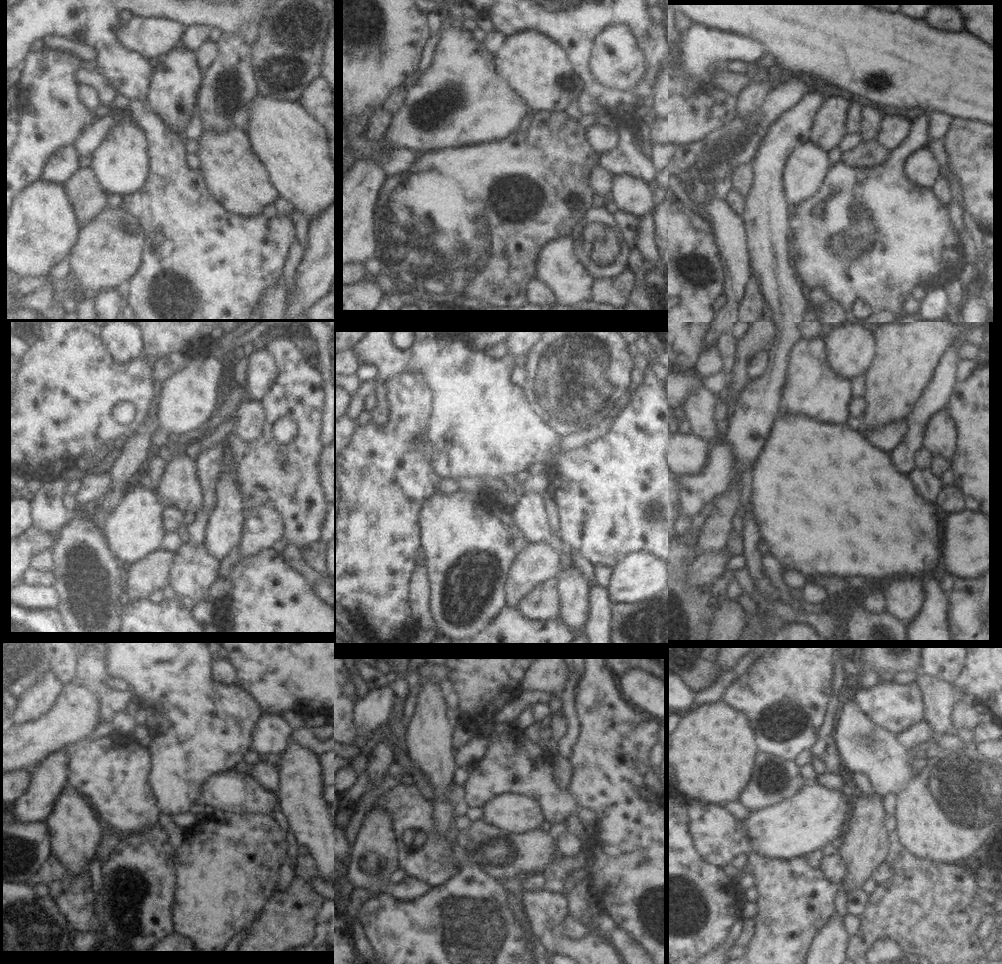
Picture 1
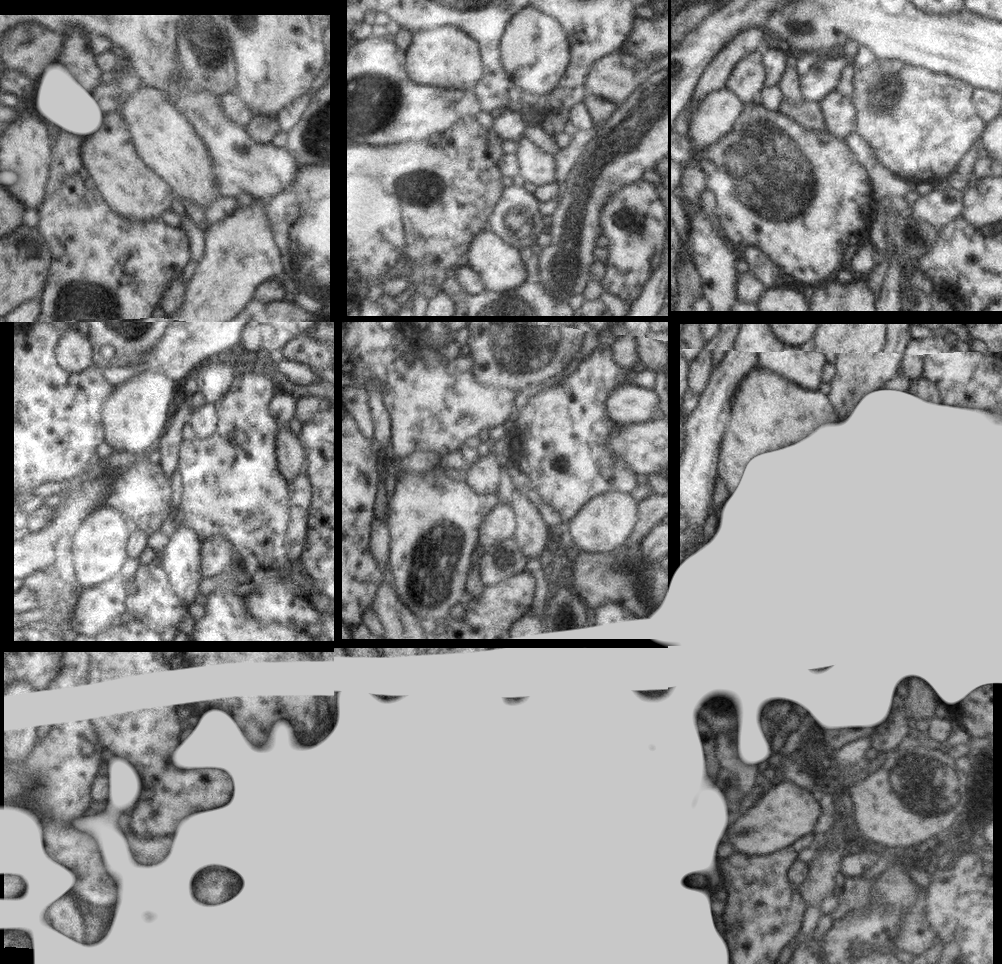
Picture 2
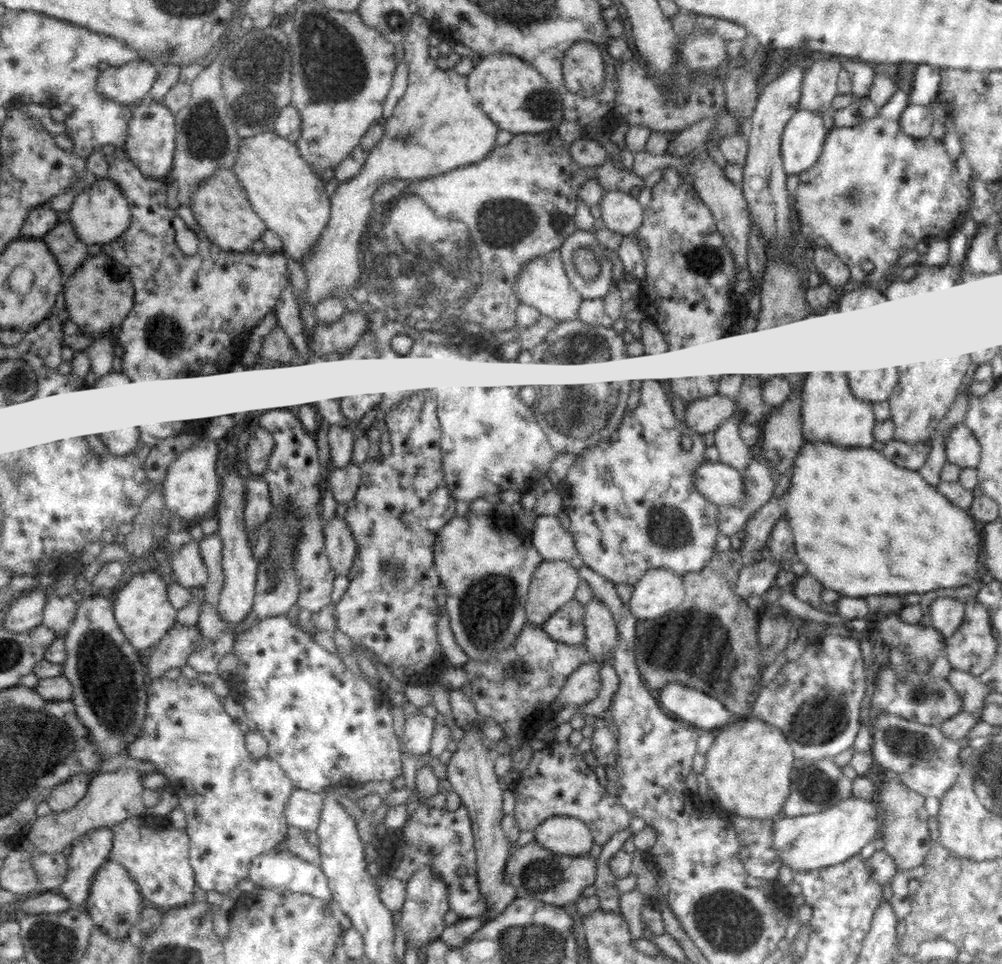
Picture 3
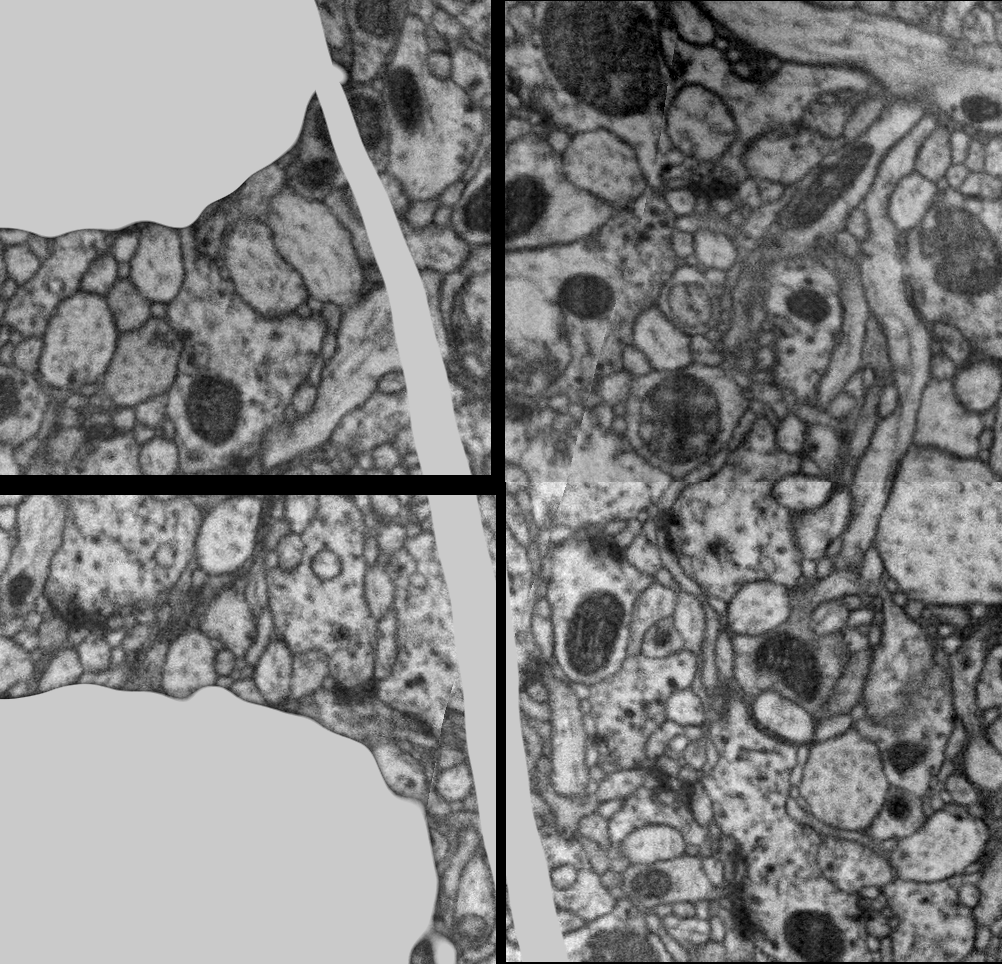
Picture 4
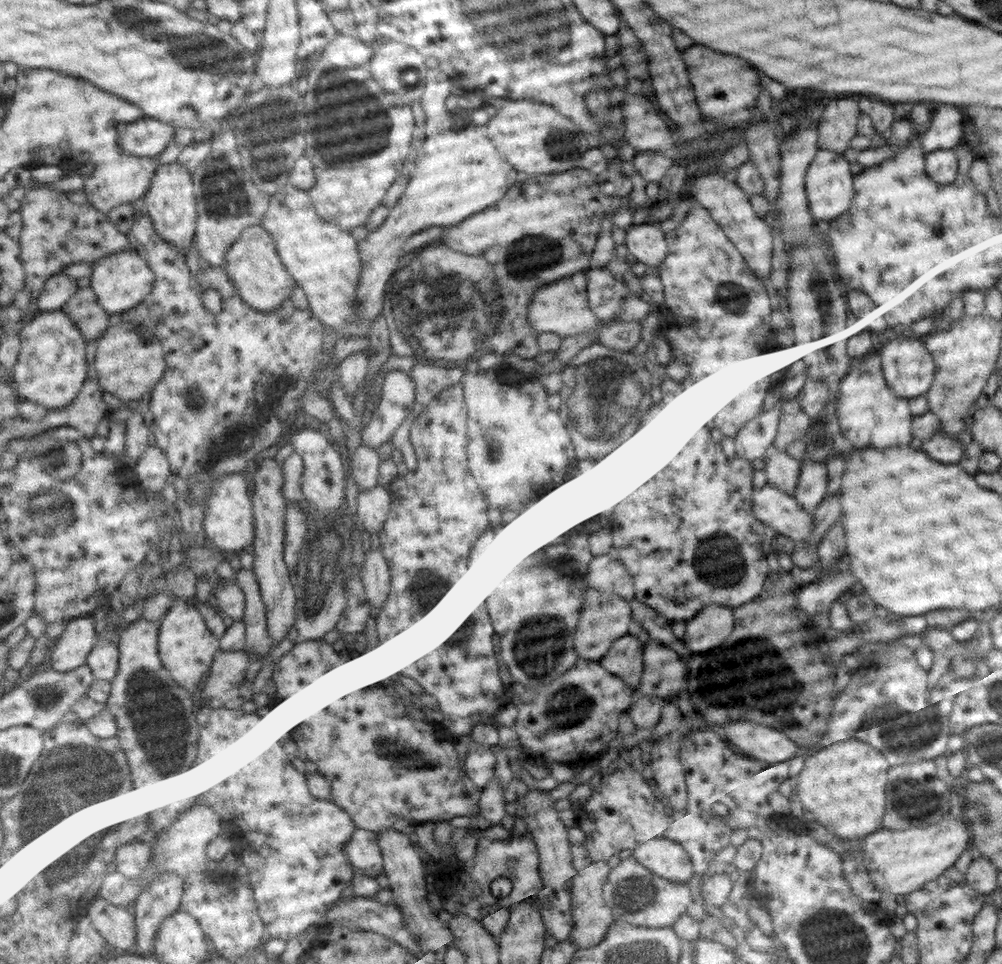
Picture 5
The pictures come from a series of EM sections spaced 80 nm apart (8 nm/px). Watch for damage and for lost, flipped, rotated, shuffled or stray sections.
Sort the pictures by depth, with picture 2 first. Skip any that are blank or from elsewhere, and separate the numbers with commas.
2, 4, 1, 3, 5

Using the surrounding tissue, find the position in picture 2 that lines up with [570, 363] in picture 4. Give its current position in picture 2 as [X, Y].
[410, 252]

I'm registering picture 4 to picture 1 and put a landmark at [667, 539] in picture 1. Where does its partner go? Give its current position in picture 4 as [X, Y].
[783, 570]

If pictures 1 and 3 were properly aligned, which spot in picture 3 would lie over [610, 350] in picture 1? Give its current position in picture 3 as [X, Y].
[610, 346]

